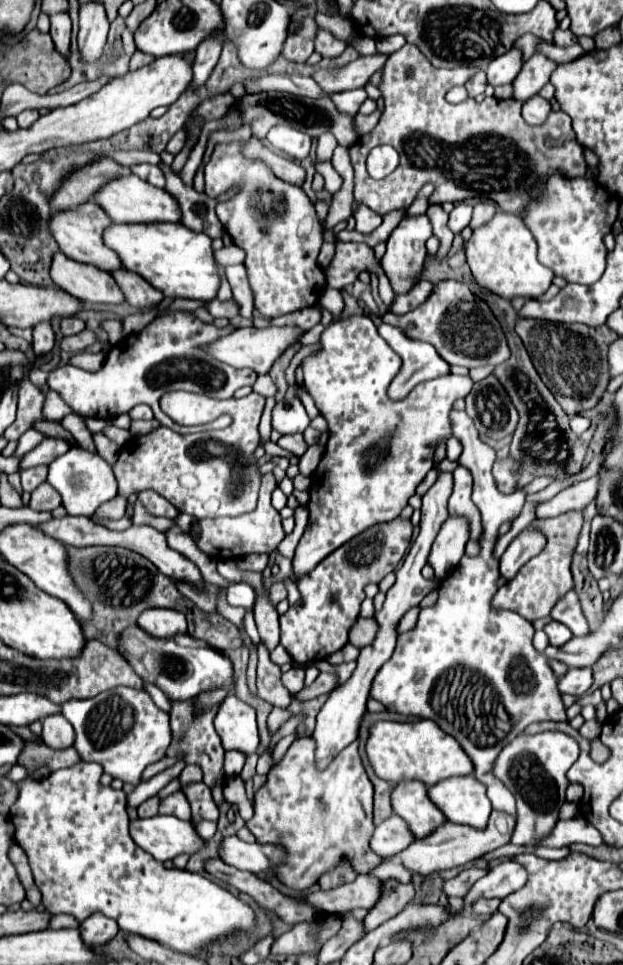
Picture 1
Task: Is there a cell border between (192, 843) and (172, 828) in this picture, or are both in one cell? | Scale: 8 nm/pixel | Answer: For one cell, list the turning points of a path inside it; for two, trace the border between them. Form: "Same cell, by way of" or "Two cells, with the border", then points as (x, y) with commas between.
Same cell, by way of (180, 840)

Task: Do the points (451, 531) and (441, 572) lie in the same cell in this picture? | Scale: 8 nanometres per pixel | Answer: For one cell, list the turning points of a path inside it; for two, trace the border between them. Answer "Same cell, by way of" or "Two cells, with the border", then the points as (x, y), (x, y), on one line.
Same cell, by way of (443, 544)

